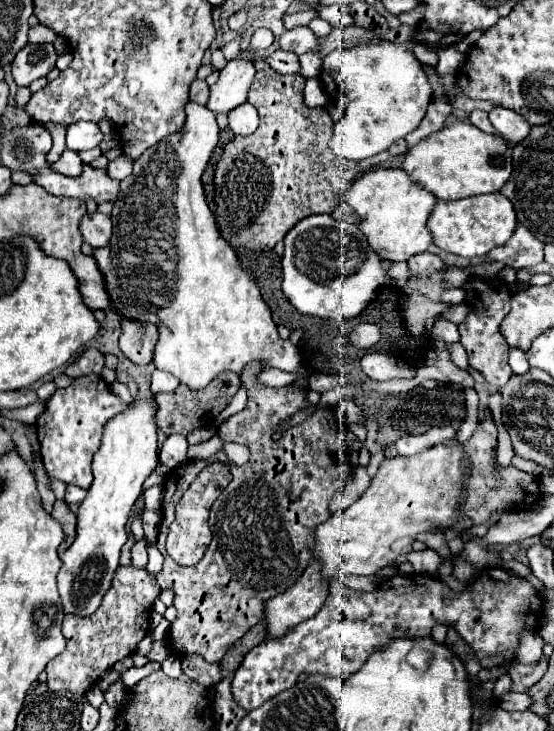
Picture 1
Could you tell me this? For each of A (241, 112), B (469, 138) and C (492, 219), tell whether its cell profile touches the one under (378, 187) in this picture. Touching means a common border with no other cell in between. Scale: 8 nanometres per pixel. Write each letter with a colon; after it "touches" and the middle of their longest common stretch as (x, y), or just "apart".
A: apart
B: touches (417, 183)
C: touches (427, 219)

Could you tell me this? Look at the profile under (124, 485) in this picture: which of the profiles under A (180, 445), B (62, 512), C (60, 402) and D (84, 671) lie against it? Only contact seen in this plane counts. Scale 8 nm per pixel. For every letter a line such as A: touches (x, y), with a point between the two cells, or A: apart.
A: touches (158, 458)
B: touches (75, 535)
C: touches (101, 443)
D: touches (101, 601)

